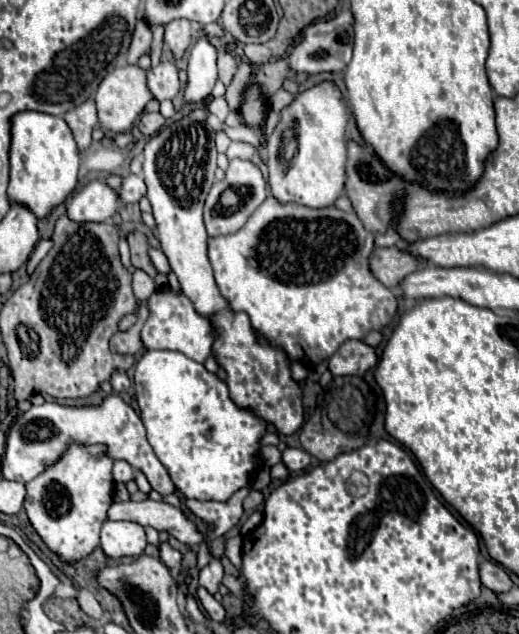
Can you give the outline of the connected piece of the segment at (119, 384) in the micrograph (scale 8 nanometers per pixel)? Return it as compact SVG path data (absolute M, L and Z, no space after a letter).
M121 371L121 373L113 373L111 385L113 385L113 391L127 391L127 389L131 387L131 381L129 381L129 377Z

